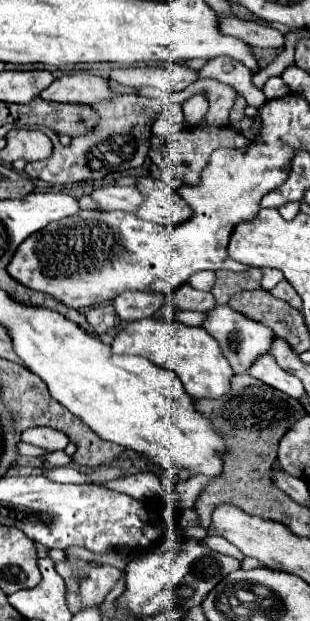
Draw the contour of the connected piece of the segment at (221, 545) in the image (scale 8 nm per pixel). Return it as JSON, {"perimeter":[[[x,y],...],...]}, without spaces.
{"perimeter":[[[206,536],[206,538],[204,538],[204,544],[206,544],[210,550],[214,550],[214,552],[220,552],[220,554],[226,554],[226,556],[236,558],[238,562],[244,560],[244,554],[242,554],[236,546],[232,546],[232,544],[226,542],[224,538],[220,538],[220,536]]]}

